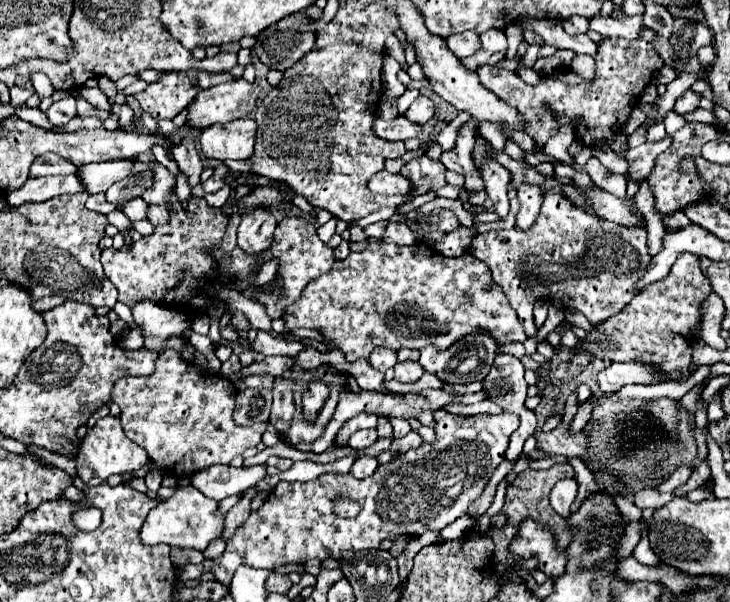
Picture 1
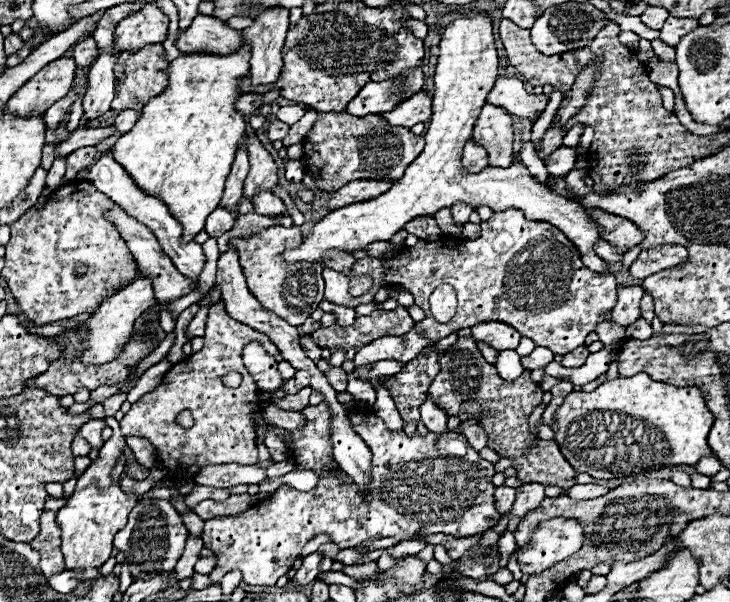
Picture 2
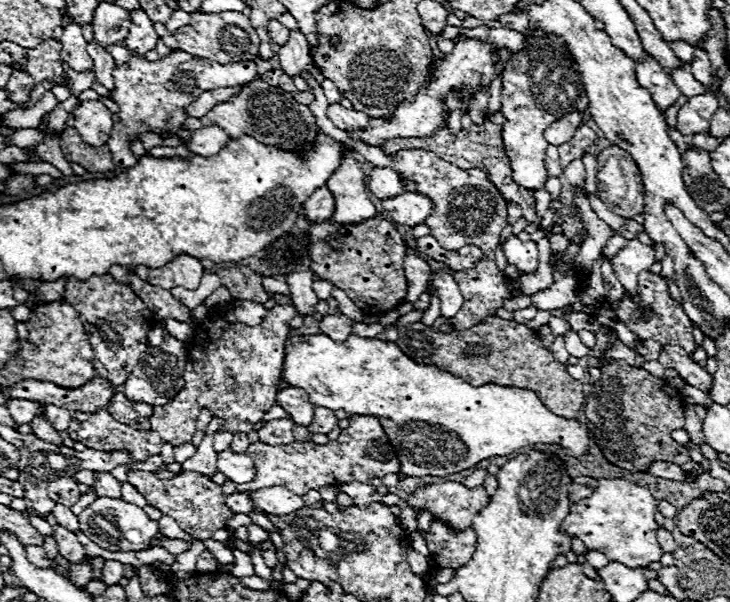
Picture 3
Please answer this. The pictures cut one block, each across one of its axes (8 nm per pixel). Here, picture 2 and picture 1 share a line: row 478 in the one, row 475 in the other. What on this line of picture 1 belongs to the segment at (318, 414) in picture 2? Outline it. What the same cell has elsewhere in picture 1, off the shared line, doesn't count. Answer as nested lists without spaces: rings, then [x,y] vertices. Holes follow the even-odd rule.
[[[436,410],[434,422],[436,422],[434,442],[430,444],[424,442],[420,448],[408,450],[406,454],[392,458],[392,462],[388,462],[386,466],[376,468],[376,472],[370,478],[358,480],[352,474],[320,474],[316,480],[306,482],[306,484],[280,482],[268,494],[268,498],[258,508],[258,512],[252,512],[250,518],[226,542],[224,554],[212,562],[214,578],[228,586],[240,564],[252,566],[252,568],[266,568],[266,570],[274,570],[284,564],[306,564],[312,558],[318,558],[318,560],[336,558],[344,550],[352,550],[352,552],[370,550],[370,548],[378,550],[382,540],[394,540],[396,536],[416,536],[426,530],[440,532],[444,526],[452,524],[456,518],[460,518],[466,512],[466,506],[472,504],[484,492],[488,478],[504,460],[510,434],[516,430],[520,420],[514,414],[456,416],[444,410]],[[334,496],[344,496],[344,498],[360,502],[364,506],[362,514],[356,518],[332,516]]]

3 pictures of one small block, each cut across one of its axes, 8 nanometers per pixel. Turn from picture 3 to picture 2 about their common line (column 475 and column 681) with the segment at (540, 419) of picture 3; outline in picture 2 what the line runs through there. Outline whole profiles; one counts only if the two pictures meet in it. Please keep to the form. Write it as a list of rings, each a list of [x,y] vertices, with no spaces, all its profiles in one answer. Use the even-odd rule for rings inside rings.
[[[640,372],[630,378],[608,380],[594,392],[570,392],[556,410],[556,424],[552,430],[556,432],[554,440],[558,442],[560,452],[578,472],[586,472],[600,480],[612,480],[668,466],[698,466],[700,458],[714,456],[708,446],[708,432],[712,424],[714,416],[708,412],[696,386],[672,386],[656,382],[648,374]]]

